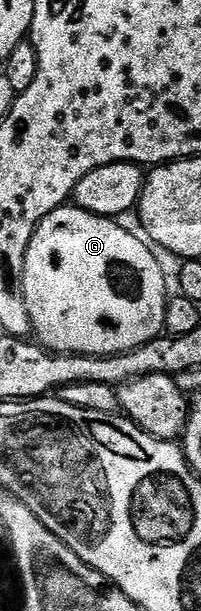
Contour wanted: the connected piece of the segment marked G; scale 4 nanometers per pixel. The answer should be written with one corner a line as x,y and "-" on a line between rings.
72,203
56,209
38,223
38,227
30,239
30,247
26,251
26,259
24,260
24,302
32,320
32,333
35,340
43,348
53,353
81,353
82,355
94,355
95,357
113,357
131,349
140,349
165,332
164,320
166,319
166,307
168,306
170,290
168,290
168,281
164,278
164,269
160,266
159,259
151,253
153,250
150,248
149,242
144,239
139,241
130,230
123,229
120,224
119,220
110,217
99,217
86,212
84,209
76,208
75,204

